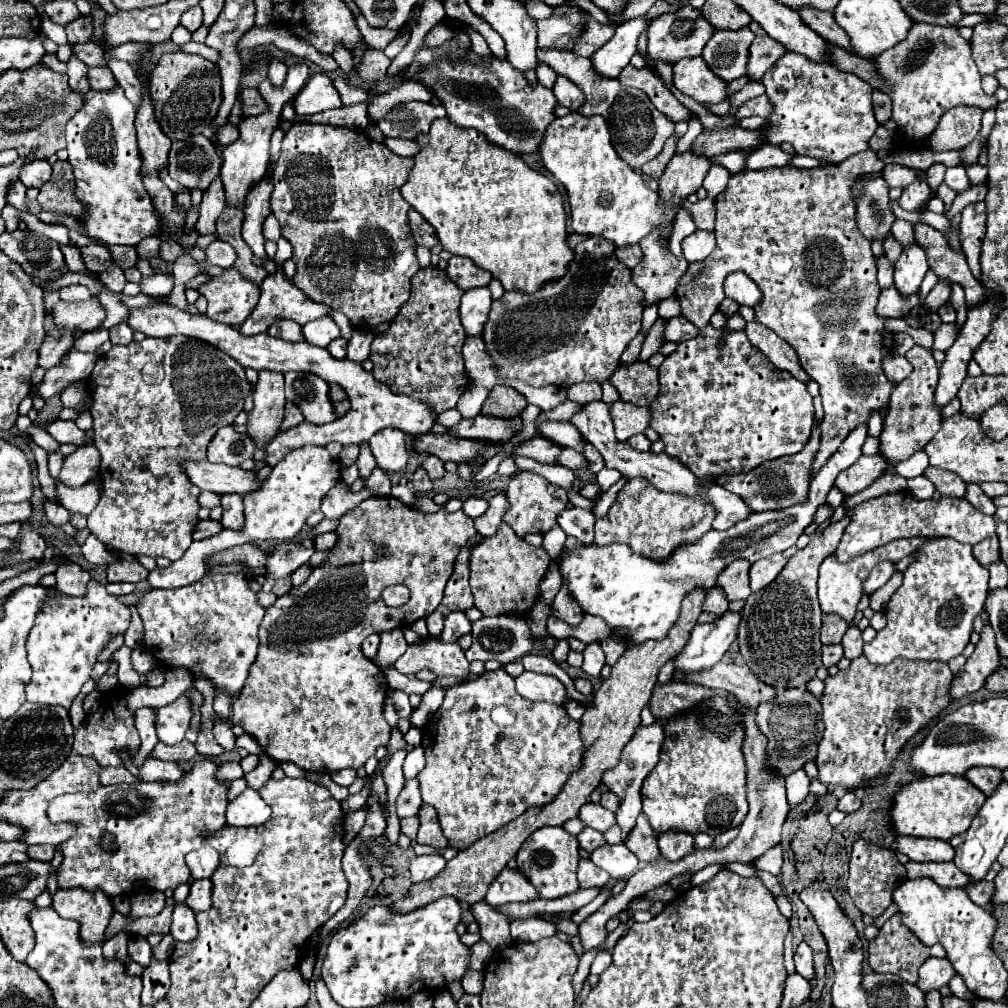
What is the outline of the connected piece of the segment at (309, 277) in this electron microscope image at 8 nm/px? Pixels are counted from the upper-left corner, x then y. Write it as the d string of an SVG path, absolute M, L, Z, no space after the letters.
M297 121L293 123L293 127L285 133L283 139L283 147L281 147L281 157L275 165L275 175L273 175L273 183L275 183L275 191L271 195L271 209L273 215L277 217L279 225L281 225L281 235L291 243L293 247L293 261L297 265L297 273L293 277L293 283L315 303L325 303L333 309L339 309L347 315L347 319L351 321L351 325L359 331L371 331L375 329L379 323L389 323L391 319L395 319L395 315L399 313L399 307L409 299L411 293L411 277L419 271L419 263L415 257L415 267L409 265L411 255L413 255L413 239L411 239L411 231L409 231L409 223L407 223L407 211L409 211L409 203L403 199L401 195L401 185L407 181L409 171L413 167L413 159L409 157L399 157L395 155L391 149L387 149L383 143L377 143L373 139L367 137L367 133L363 131L353 131L353 129L345 129L345 127L335 127L335 125L313 125L313 123L305 123L305 121Z

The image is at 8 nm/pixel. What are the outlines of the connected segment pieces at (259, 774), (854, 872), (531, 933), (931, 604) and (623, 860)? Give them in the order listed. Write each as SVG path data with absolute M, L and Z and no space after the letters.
M261 755L261 763L259 763L251 773L245 773L247 787L251 787L251 789L263 787L263 783L267 783L267 779L271 779L271 773L273 773L275 765L277 765L277 763L271 761L271 757Z
M865 839L855 841L853 853L851 853L851 863L849 863L847 891L861 913L881 915L891 905L891 893L895 891L895 887L899 887L903 877L907 877L907 871L903 867L903 863L899 863L893 849L877 847Z
M525 917L511 921L511 937L515 941L539 941L555 935L557 931L559 929L553 923L543 921L539 917Z
M951 537L925 541L915 549L915 559L903 571L903 583L885 607L887 627L865 645L865 655L875 665L887 665L895 657L921 661L949 661L965 649L973 633L973 621L983 613L989 571L971 553L971 545Z
M623 843L599 847L595 853L591 853L591 861L605 869L615 881L629 879L639 869L637 857Z

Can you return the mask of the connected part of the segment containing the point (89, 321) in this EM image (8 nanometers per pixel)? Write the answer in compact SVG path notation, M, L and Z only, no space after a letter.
M97 297L79 303L59 301L51 309L51 317L53 329L45 335L39 347L39 367L43 367L45 371L63 363L65 355L73 349L75 331L85 333L103 323L105 309L101 307Z

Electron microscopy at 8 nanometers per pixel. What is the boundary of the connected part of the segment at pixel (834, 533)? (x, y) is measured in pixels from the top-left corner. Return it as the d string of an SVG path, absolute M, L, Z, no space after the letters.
M847 515L839 521L833 521L819 535L815 535L805 549L797 551L789 559L787 569L779 573L779 579L775 579L775 583L747 597L737 635L739 653L745 659L747 667L763 683L777 689L805 687L815 677L815 671L823 665L823 643L819 639L823 611L817 601L817 569L821 561L837 549L849 523L851 519L847 519Z

